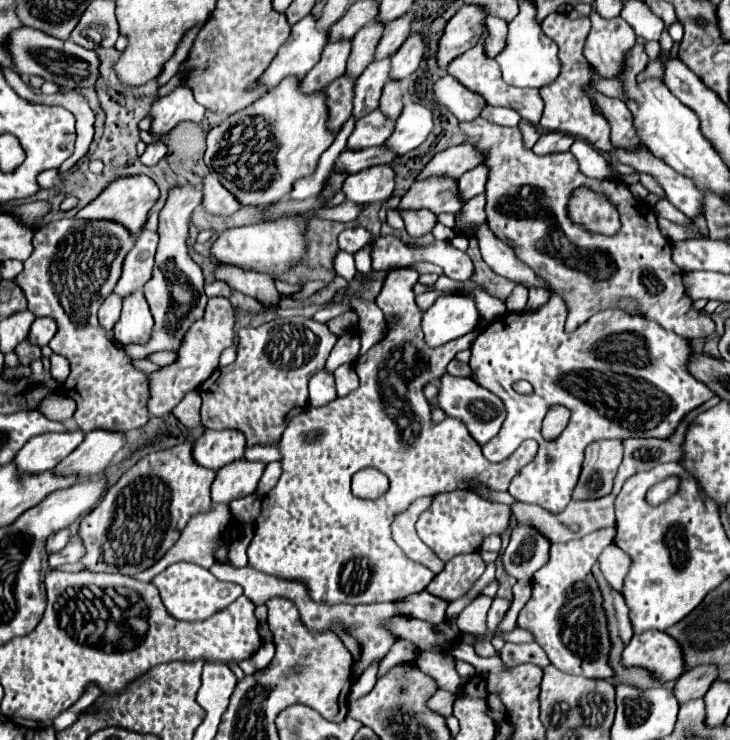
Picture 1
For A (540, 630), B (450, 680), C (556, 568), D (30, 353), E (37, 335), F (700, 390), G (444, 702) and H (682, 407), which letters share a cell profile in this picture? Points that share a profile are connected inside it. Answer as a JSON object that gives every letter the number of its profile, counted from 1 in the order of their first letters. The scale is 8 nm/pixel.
{"A":1,"B":2,"C":1,"D":3,"E":4,"F":5,"G":6,"H":5}

